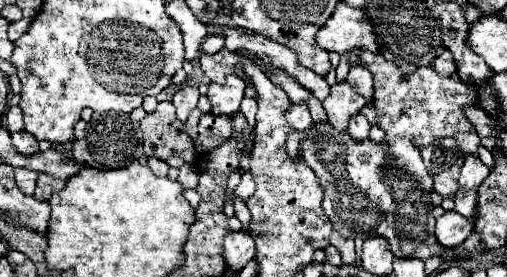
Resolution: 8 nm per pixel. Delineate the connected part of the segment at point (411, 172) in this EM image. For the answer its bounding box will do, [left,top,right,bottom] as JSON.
[299,123,465,261]

